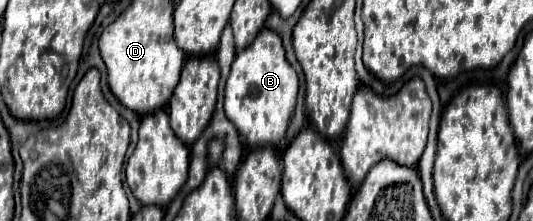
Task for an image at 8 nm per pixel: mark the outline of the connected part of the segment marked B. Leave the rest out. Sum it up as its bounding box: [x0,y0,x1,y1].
[224,27,298,145]

